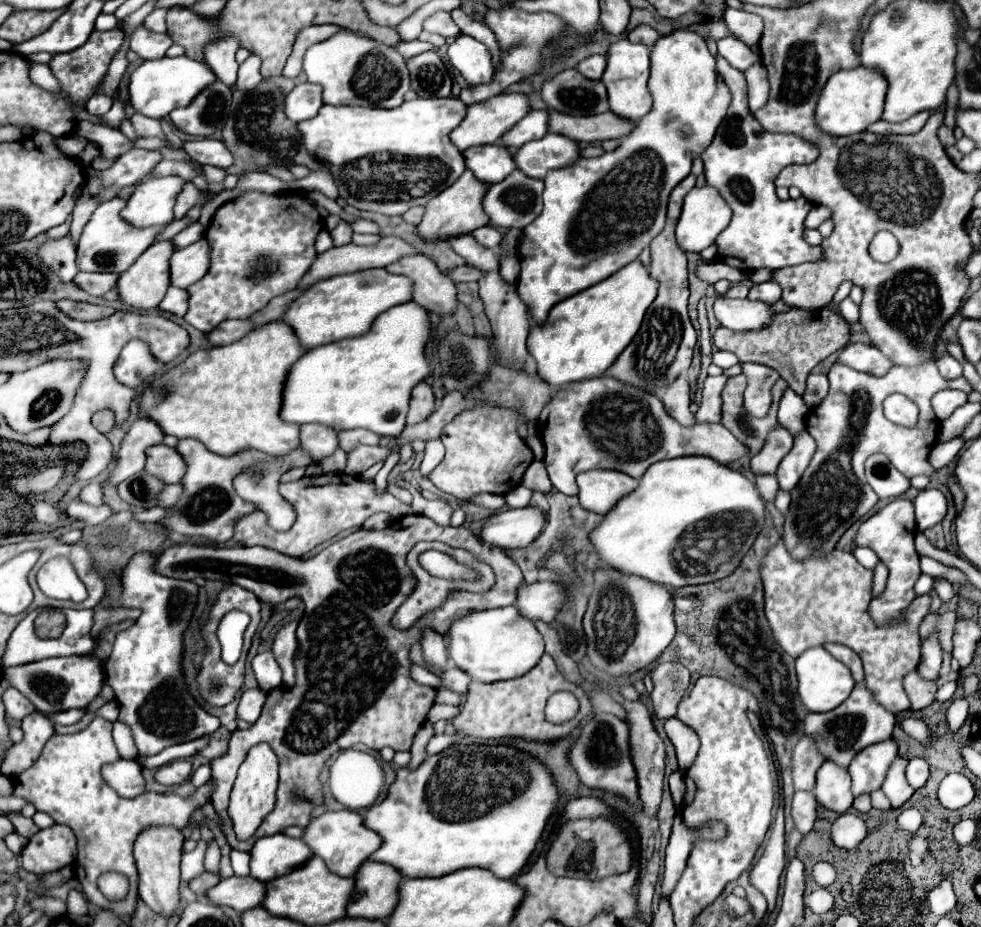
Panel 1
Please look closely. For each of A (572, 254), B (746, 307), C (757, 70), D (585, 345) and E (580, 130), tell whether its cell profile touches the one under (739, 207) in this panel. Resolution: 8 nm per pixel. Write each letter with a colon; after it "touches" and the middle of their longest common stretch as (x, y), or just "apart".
A: touches (728, 106)
B: apart
C: touches (747, 93)
D: apart
E: apart

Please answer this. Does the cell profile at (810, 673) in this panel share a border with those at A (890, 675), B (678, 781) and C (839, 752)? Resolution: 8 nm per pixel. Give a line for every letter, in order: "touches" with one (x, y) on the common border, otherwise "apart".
A: touches (807, 649)
B: apart
C: touches (837, 705)

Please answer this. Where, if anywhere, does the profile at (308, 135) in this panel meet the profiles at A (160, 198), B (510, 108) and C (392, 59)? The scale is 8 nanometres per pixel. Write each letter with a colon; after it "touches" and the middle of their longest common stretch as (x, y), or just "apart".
A: apart
B: touches (454, 128)
C: touches (364, 106)

